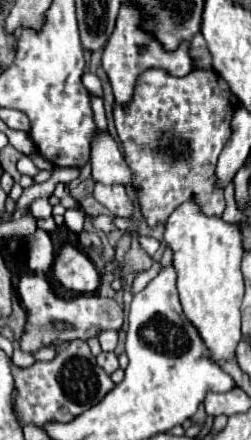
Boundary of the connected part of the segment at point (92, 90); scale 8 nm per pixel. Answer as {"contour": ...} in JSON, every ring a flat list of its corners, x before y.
{"contour":[[85,72,85,76,83,76,83,86,87,88,87,92,89,92,89,94,93,94,93,96,103,96,101,80,99,80,95,74]]}

